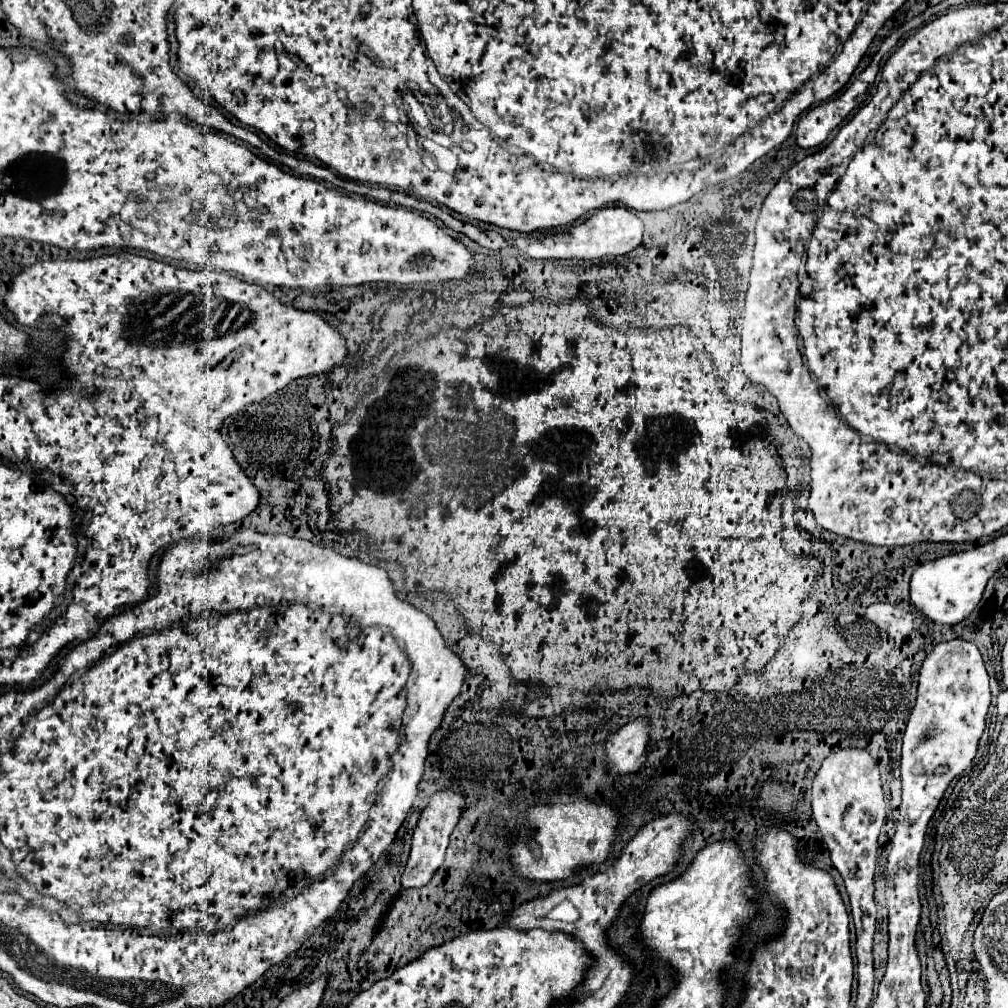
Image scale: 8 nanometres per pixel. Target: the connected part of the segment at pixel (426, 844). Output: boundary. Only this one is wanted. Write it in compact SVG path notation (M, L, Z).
M451 790L437 792L429 800L429 806L421 812L419 824L417 824L417 828L413 832L411 854L409 854L405 872L401 876L403 888L421 888L421 886L425 886L431 880L431 876L437 872L437 868L443 864L445 850L449 846L449 836L451 836L451 832L453 832L459 816L461 816L461 810L463 810L463 800L461 800L459 794L455 794Z

